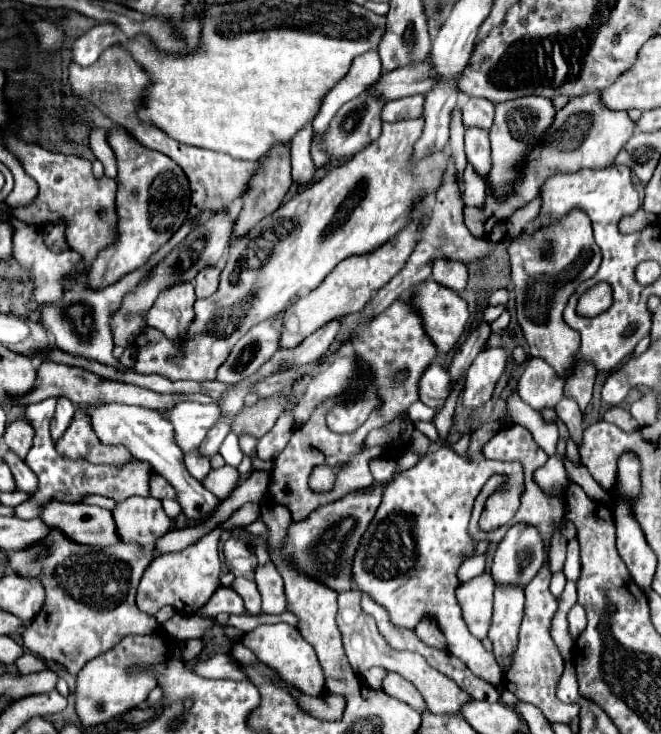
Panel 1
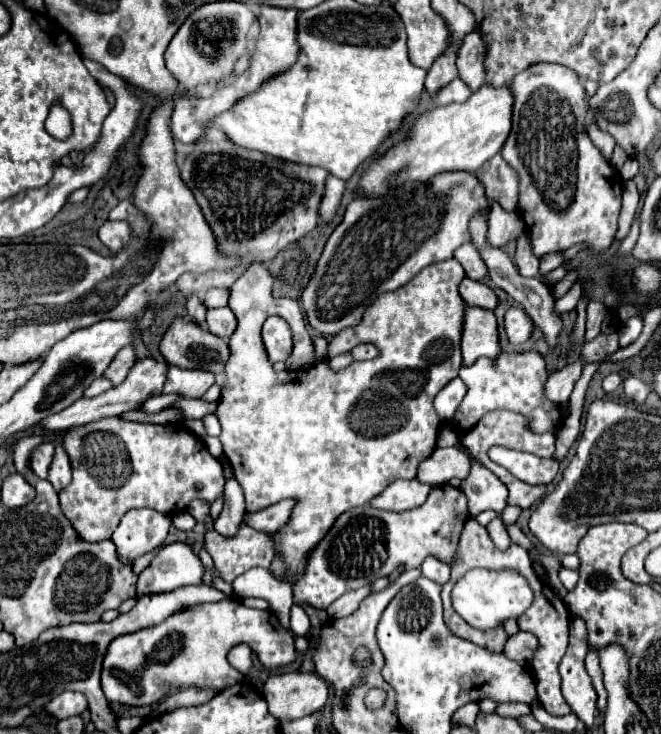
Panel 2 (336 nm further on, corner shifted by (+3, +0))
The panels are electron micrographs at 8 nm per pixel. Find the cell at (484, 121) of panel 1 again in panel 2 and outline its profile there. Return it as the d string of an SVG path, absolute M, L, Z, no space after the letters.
M496 153L488 159L478 171L478 181L484 185L486 197L490 201L498 201L506 211L516 211L516 189L518 175L506 165L506 161Z

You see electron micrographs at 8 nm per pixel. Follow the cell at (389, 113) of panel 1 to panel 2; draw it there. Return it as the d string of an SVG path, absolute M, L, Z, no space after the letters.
M454 79L448 85L444 85L440 91L436 91L434 105L448 105L448 103L454 103L454 101L456 103L462 103L470 95L472 95L472 91L460 79Z

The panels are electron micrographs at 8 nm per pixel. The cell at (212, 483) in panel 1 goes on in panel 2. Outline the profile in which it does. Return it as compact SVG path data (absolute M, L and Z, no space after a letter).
M102 419L68 429L64 449L72 465L72 483L58 493L60 507L78 535L90 543L110 539L128 509L150 507L174 515L192 499L214 503L226 483L222 463L184 425Z

